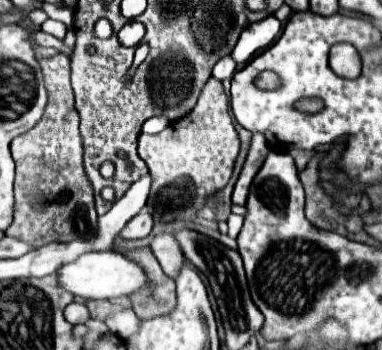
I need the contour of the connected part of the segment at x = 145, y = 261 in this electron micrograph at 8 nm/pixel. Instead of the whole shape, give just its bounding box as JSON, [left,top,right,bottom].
[112,246,176,318]

